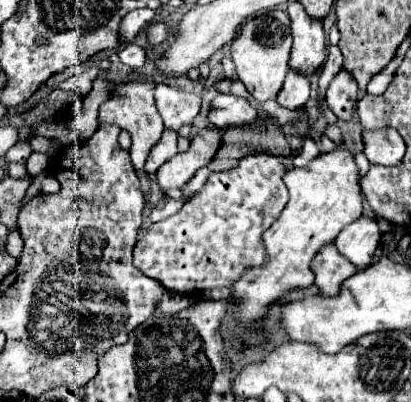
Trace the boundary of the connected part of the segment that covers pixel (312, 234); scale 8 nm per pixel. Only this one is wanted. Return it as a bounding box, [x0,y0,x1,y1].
[231,143,363,325]

